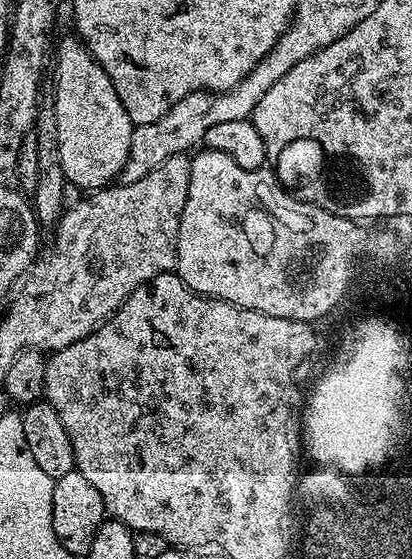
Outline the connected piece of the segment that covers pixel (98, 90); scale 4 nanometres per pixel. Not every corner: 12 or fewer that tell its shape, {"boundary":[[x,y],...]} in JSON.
{"boundary":[[77,36],[63,39],[52,104],[66,180],[105,189],[135,124]]}

